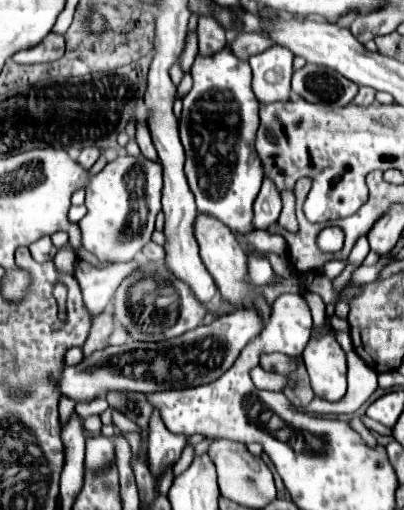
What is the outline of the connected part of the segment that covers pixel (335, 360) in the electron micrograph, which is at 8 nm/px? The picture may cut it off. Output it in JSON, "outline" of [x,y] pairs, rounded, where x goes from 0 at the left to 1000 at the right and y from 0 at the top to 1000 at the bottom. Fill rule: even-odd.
{"outline":[[[757,571],[750,576],[752,586],[762,594],[772,616],[777,645],[772,645],[772,661],[748,692],[752,716],[762,724],[767,735],[767,751],[772,751],[772,767],[782,778],[807,782],[807,786],[842,786],[856,775],[856,692],[842,680],[842,673],[827,661],[827,645],[807,641],[807,598],[795,582],[782,575]]]}

